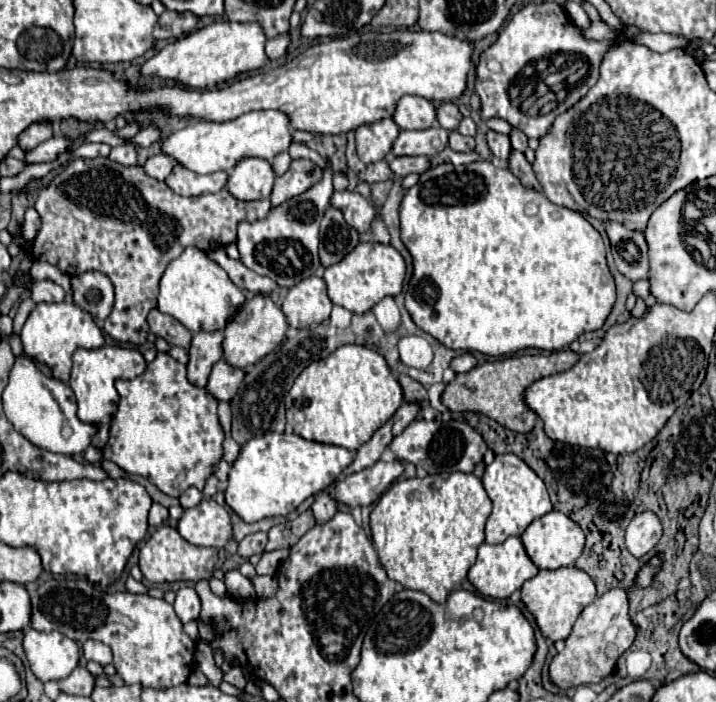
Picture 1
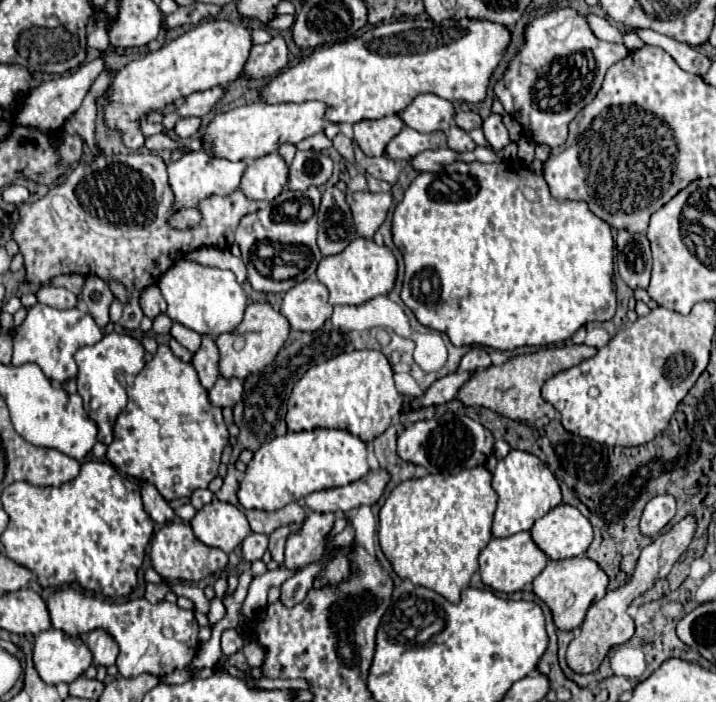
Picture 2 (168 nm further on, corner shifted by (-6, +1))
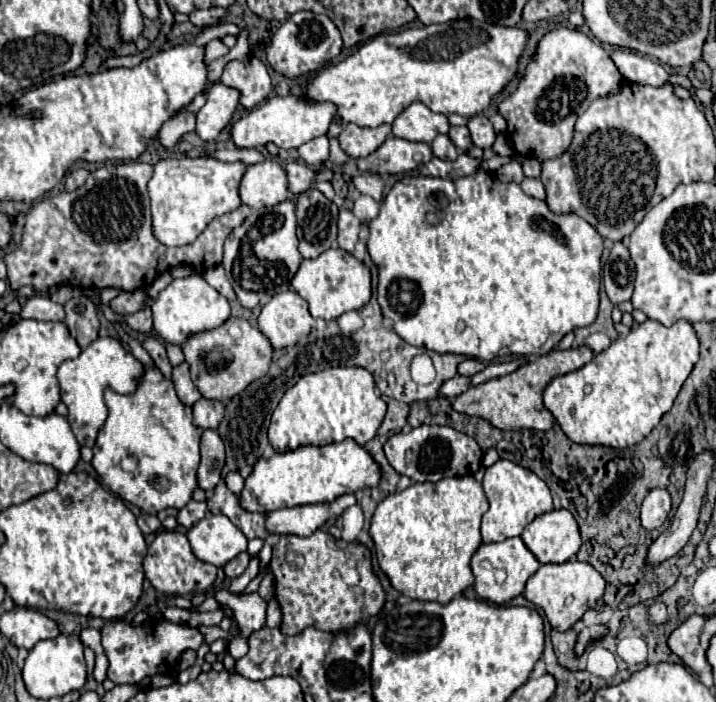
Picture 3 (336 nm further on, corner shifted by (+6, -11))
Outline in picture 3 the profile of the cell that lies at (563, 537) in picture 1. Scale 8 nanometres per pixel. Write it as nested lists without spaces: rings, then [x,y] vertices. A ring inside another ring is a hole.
[[[566,508],[536,516],[520,538],[542,564],[568,562],[580,548],[578,524]]]

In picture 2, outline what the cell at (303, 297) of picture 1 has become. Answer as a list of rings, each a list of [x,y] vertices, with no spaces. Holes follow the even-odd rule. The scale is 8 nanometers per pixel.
[[[304,280],[286,292],[280,312],[288,318],[292,330],[312,332],[332,316],[328,288],[318,280]]]

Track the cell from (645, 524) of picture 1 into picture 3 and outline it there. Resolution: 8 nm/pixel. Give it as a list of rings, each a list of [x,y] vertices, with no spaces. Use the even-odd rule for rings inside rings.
[[[654,488],[652,492],[648,492],[648,496],[642,502],[642,510],[640,510],[642,526],[646,530],[660,528],[664,524],[664,520],[668,518],[670,508],[672,508],[670,492],[664,488]]]

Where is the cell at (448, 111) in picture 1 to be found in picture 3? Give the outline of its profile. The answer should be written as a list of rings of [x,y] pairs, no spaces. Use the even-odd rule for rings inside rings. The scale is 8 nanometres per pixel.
[[[450,126],[450,132],[448,132],[450,140],[456,144],[456,148],[460,152],[466,152],[472,148],[472,140],[470,140],[470,132],[466,126]]]

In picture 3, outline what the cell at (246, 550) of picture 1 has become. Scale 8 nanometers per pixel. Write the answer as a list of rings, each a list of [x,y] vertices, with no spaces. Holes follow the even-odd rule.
[[[248,552],[238,554],[234,560],[230,560],[230,562],[224,566],[224,574],[226,574],[228,578],[236,578],[236,576],[240,576],[240,574],[246,570],[248,560],[250,560],[250,554],[248,554]]]

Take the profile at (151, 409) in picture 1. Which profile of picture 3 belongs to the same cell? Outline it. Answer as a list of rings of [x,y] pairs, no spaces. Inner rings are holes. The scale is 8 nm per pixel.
[[[148,370],[142,376],[140,386],[136,388],[134,394],[116,394],[110,388],[104,392],[104,402],[108,408],[108,418],[104,426],[98,432],[96,444],[94,444],[94,458],[92,466],[98,472],[100,480],[122,500],[138,506],[144,514],[158,514],[164,508],[184,508],[192,492],[196,490],[196,468],[200,464],[200,436],[202,430],[194,426],[192,422],[192,408],[184,406],[174,390],[172,380],[166,380],[160,370]],[[124,456],[134,456],[136,458],[136,468],[134,472],[126,472],[120,466],[120,460]]]

